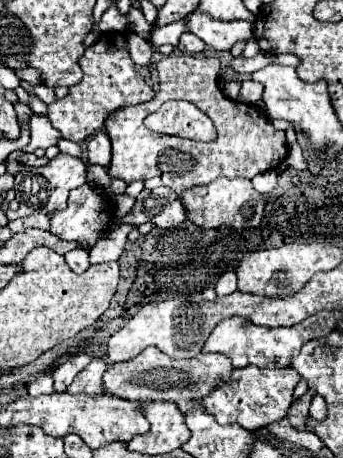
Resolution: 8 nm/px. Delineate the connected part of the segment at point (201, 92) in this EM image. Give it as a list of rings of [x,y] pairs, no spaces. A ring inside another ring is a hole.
[[[207,56],[161,58],[157,62],[159,92],[155,94],[155,98],[143,104],[119,108],[105,122],[105,130],[113,144],[109,176],[121,178],[127,184],[135,180],[161,176],[165,186],[181,194],[183,190],[191,186],[209,184],[219,176],[253,178],[261,172],[279,168],[287,156],[285,132],[275,130],[271,122],[259,112],[259,108],[229,100],[219,88],[219,70],[221,70],[221,64],[217,58],[207,58]],[[173,98],[189,100],[201,112],[205,112],[217,128],[217,134],[219,134],[217,140],[211,144],[203,144],[203,142],[191,142],[187,138],[163,136],[163,134],[155,134],[147,130],[143,126],[145,116],[155,112],[165,100],[173,100]]]

